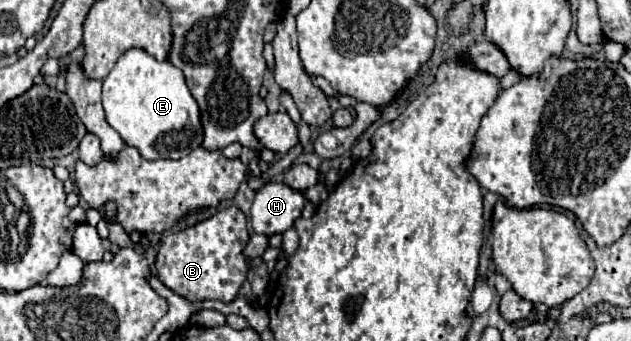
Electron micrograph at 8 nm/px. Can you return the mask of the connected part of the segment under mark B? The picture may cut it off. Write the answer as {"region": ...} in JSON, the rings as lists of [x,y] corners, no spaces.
{"region":[[[226,207],[210,219],[162,239],[156,253],[158,277],[168,289],[188,301],[218,299],[230,303],[248,275],[248,263],[242,255],[246,243],[248,229],[244,213],[238,207]]]}

